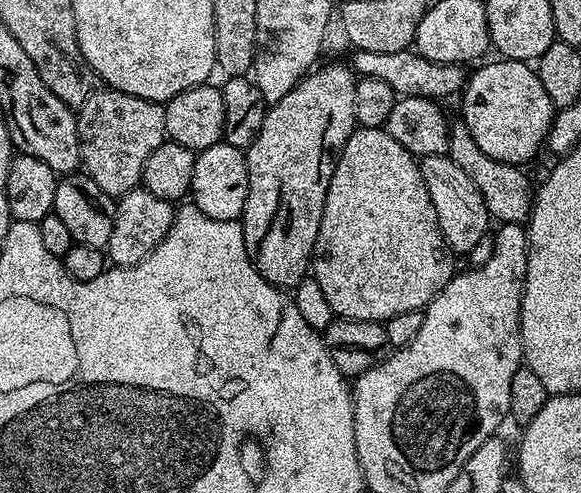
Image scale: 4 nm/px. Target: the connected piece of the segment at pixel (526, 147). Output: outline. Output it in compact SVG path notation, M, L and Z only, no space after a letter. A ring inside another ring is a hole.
M496 58L493 64L483 64L473 76L471 73L467 77L462 89L462 122L490 158L517 166L527 165L527 160L534 159L536 151L545 147L552 128L554 107L550 97L531 63Z

